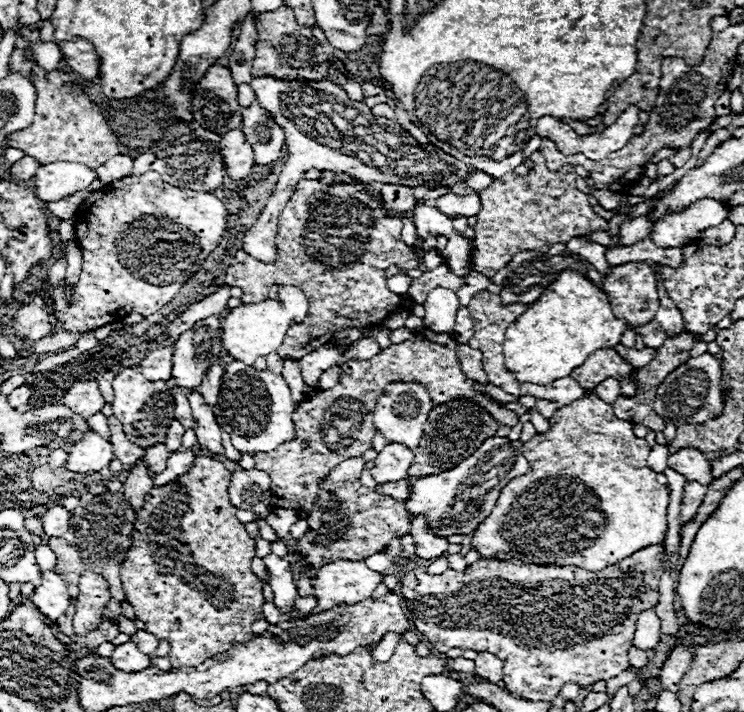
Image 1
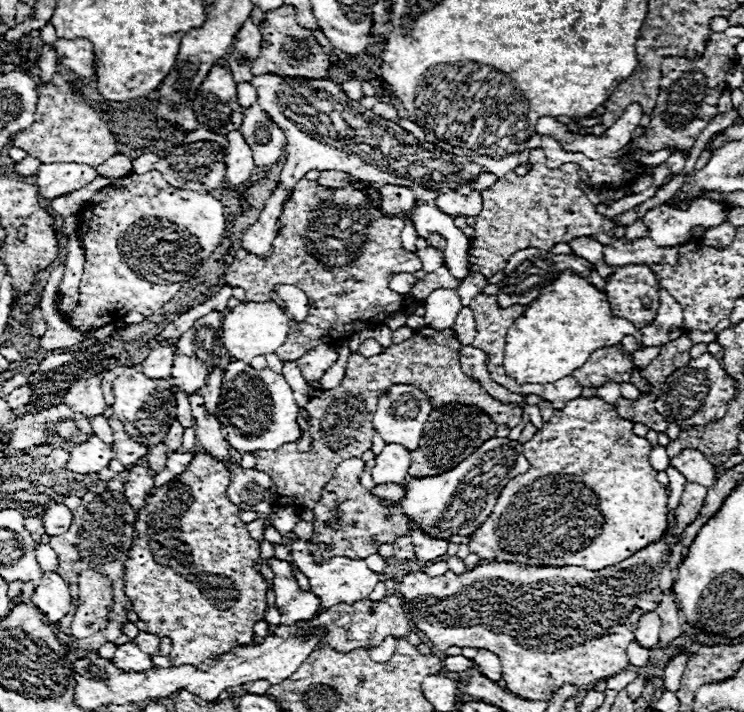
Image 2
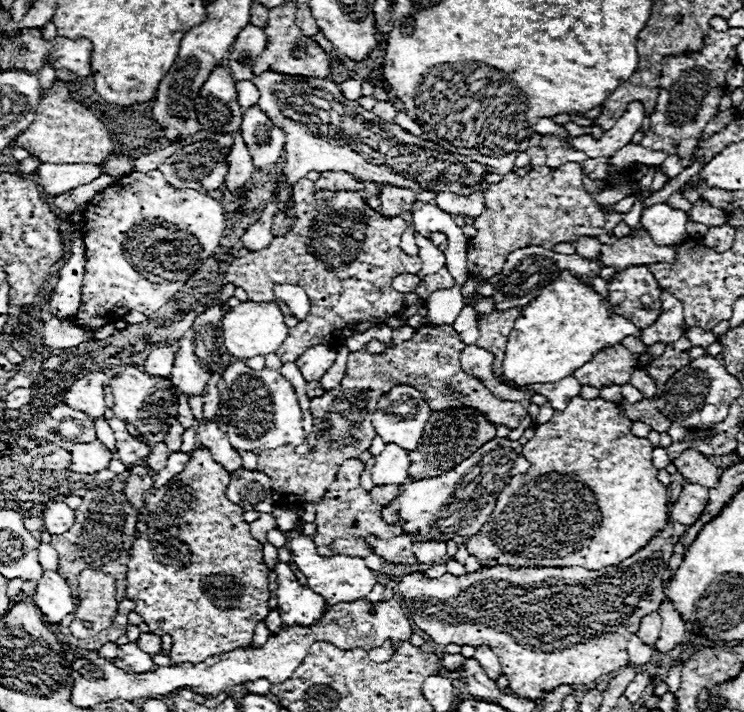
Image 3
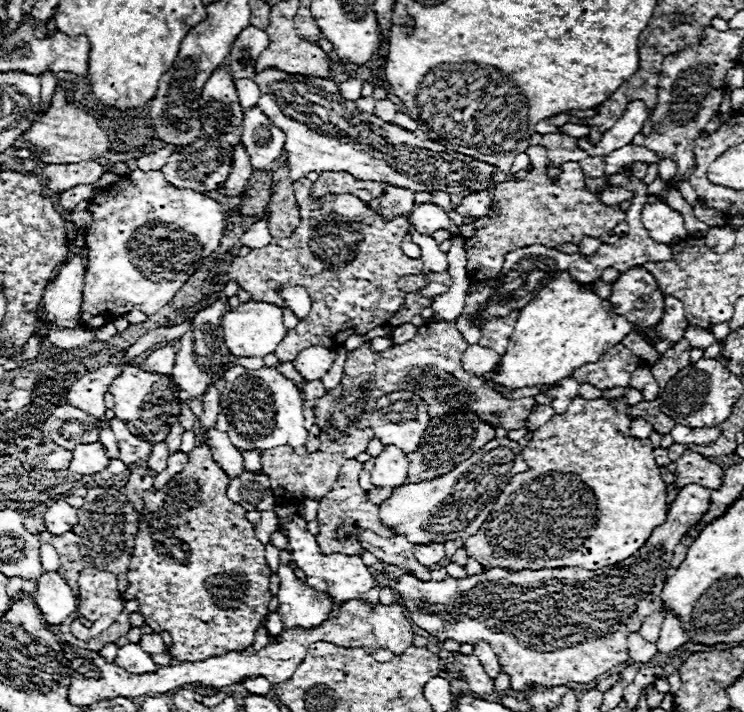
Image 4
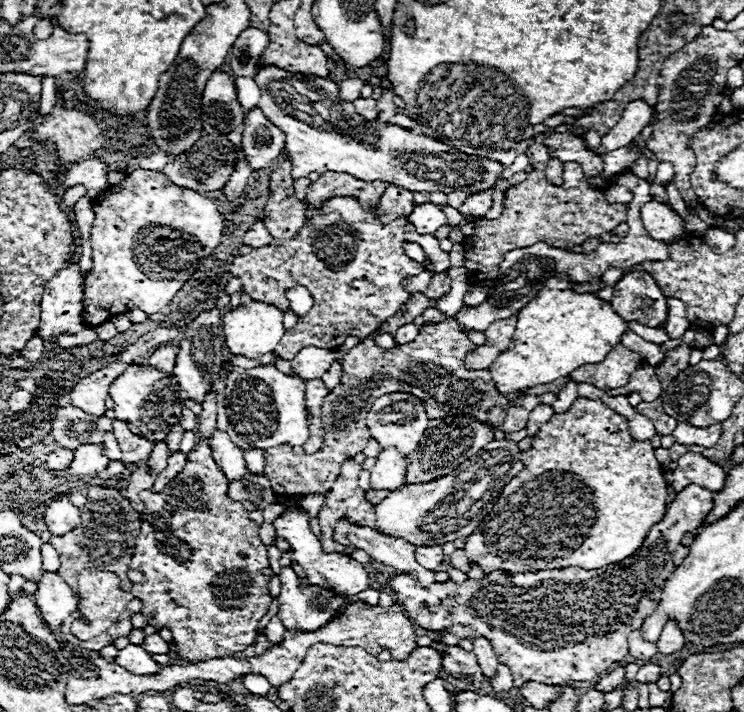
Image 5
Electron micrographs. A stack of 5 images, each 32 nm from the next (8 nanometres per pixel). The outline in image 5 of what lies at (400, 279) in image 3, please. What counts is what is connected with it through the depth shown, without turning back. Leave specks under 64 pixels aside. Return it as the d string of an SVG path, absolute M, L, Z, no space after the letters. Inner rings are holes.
M422 272L418 276L412 276L412 278L404 278L400 282L400 286L408 292L424 292L430 284L430 272Z

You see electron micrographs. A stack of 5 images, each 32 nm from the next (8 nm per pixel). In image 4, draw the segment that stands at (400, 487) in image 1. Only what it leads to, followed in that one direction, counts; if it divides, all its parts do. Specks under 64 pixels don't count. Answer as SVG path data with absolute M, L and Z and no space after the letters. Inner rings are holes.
M372 488L372 490L368 492L368 496L370 496L370 500L372 500L374 504L382 504L386 498L392 496L392 492L394 492L394 488Z

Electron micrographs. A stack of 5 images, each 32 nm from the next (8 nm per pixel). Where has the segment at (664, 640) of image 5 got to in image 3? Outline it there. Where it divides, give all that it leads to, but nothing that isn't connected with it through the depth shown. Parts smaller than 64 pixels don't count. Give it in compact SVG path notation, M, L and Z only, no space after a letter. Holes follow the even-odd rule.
M664 600L660 608L656 610L662 616L662 630L660 630L660 640L656 642L658 650L670 650L674 648L680 640L684 640L684 622L676 608L672 606L670 600Z

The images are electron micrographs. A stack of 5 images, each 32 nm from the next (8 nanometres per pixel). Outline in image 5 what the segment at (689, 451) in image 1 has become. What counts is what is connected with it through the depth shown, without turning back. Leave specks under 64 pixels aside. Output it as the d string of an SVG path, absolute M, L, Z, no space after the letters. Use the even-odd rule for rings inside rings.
M686 452L676 460L676 464L678 468L674 470L674 482L672 482L672 488L676 492L688 486L688 482L696 482L698 486L708 486L708 490L712 492L724 486L724 480L726 480L724 470L718 464L704 458L702 454Z

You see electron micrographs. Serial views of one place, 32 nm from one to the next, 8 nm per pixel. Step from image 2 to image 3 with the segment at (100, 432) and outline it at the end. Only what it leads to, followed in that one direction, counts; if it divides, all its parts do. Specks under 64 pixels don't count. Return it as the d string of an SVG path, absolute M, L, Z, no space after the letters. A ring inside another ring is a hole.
M99 417L95 419L94 422L97 438L107 446L107 448L112 452L116 452L116 440L114 437L114 433L110 426L108 425L107 421L104 417Z

